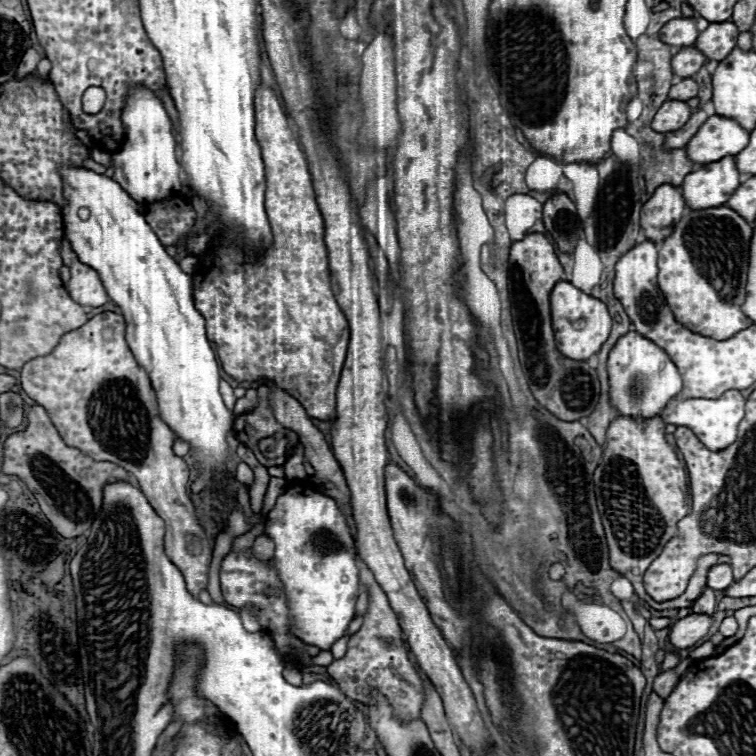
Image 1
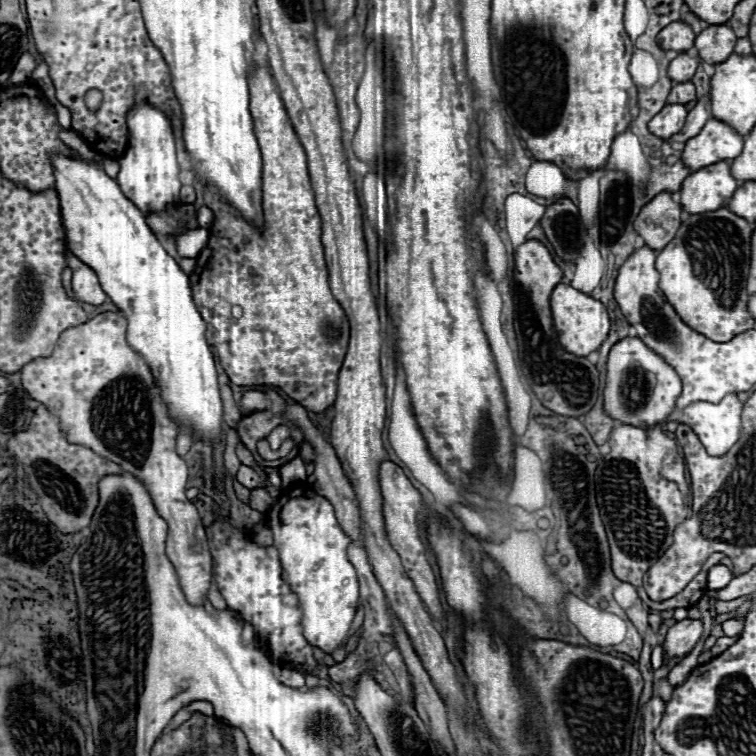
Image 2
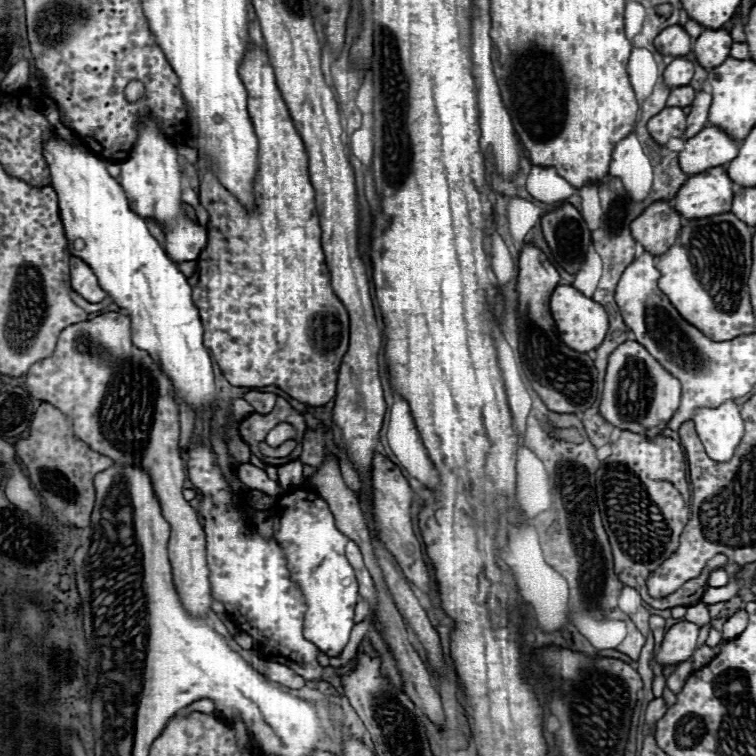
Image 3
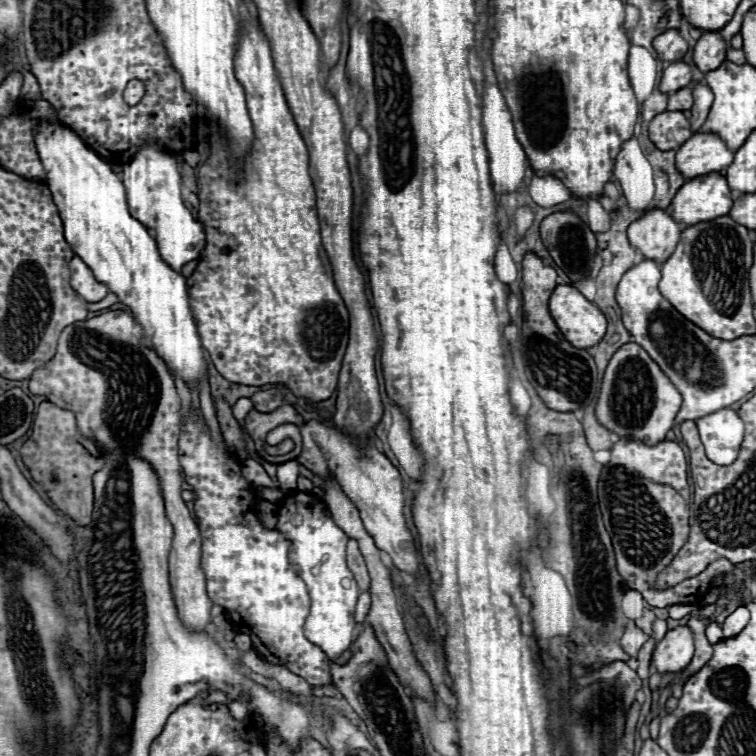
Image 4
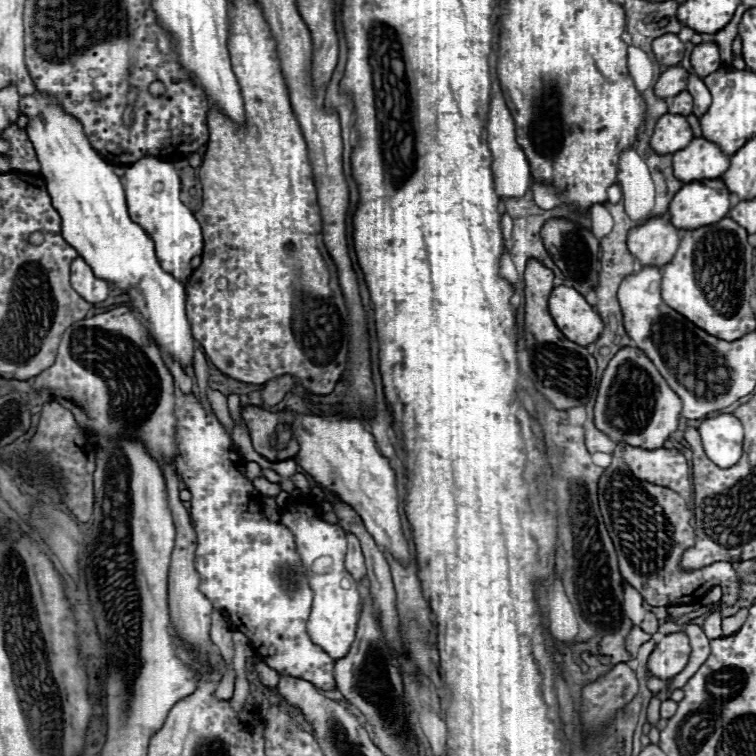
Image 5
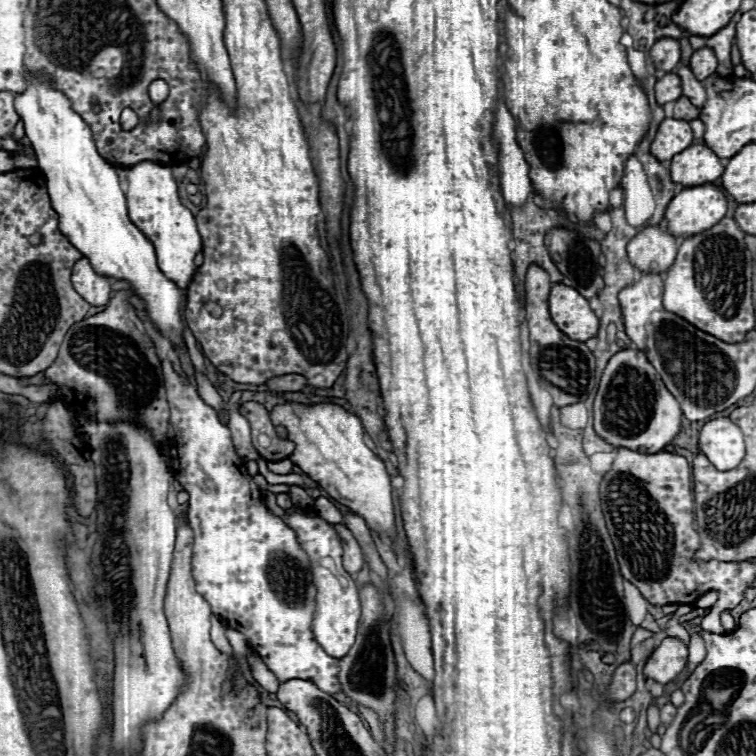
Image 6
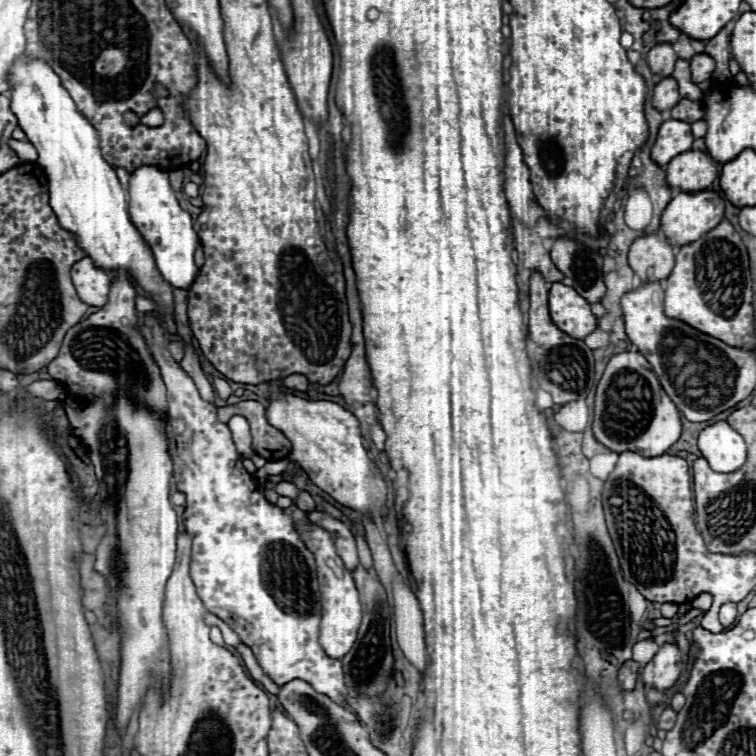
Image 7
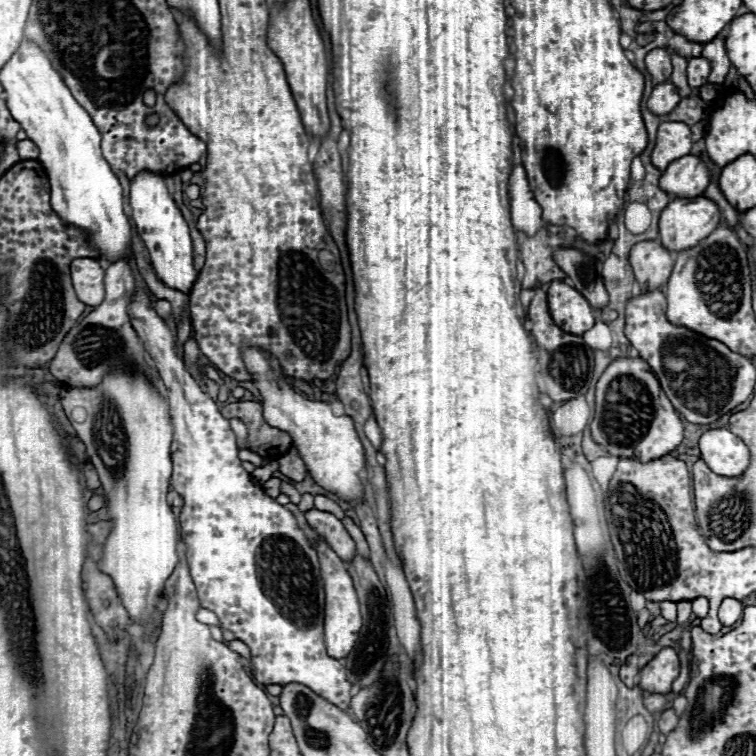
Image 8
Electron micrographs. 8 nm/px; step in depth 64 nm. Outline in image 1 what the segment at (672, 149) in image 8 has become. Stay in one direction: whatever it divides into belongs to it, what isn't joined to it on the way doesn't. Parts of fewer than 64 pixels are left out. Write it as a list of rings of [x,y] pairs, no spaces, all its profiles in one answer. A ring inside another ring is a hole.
[[[666,100],[652,120],[652,130],[662,132],[662,134],[680,130],[688,122],[690,116],[692,116],[692,108],[688,106],[688,102]]]

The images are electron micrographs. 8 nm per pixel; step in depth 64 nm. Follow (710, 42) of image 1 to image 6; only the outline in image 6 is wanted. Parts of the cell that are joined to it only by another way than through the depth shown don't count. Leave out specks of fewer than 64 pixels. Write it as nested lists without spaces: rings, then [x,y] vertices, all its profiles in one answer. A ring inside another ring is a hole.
[[[704,46],[704,48],[694,50],[694,54],[690,58],[690,68],[698,80],[704,80],[710,74],[714,74],[716,66],[718,66],[718,60],[716,60],[716,54],[712,52],[712,48]]]

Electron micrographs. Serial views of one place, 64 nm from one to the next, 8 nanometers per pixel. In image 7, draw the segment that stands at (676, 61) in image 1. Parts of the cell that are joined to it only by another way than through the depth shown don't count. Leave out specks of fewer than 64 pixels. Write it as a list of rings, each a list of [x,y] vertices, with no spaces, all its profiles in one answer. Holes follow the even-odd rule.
[[[668,76],[668,78],[664,78],[664,80],[660,80],[656,84],[656,88],[654,88],[654,100],[652,100],[654,108],[666,110],[666,108],[676,106],[678,100],[680,100],[678,84],[676,84],[676,80],[672,76]]]

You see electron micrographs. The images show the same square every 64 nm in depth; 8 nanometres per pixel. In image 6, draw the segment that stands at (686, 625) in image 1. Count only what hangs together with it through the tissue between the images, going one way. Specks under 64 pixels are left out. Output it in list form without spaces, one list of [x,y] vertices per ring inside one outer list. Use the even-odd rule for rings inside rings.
[[[664,638],[644,666],[644,676],[660,684],[672,682],[686,666],[688,648],[678,638]]]

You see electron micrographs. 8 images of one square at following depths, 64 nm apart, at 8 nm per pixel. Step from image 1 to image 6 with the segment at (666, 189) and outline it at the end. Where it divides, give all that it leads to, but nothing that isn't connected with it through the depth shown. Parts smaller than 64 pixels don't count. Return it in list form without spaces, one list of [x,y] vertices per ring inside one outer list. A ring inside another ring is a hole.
[[[646,226],[628,242],[628,258],[642,272],[662,274],[676,258],[676,238],[662,226]]]

